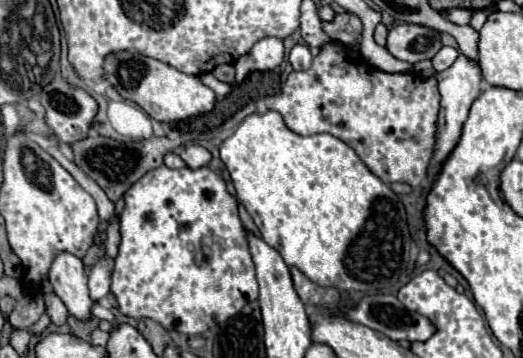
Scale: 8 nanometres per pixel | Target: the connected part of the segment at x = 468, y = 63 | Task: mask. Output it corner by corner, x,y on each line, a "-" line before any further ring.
458,55
458,59
442,73
436,73
438,79
438,89
442,95
442,103
440,103
440,113
438,113
438,139
436,139
436,155
428,167
428,175
436,175
440,169
440,163
450,155
450,151
454,149
454,145
458,143
462,125
468,117
470,105
472,101
482,93
482,71
478,67
478,61
468,59
466,55

